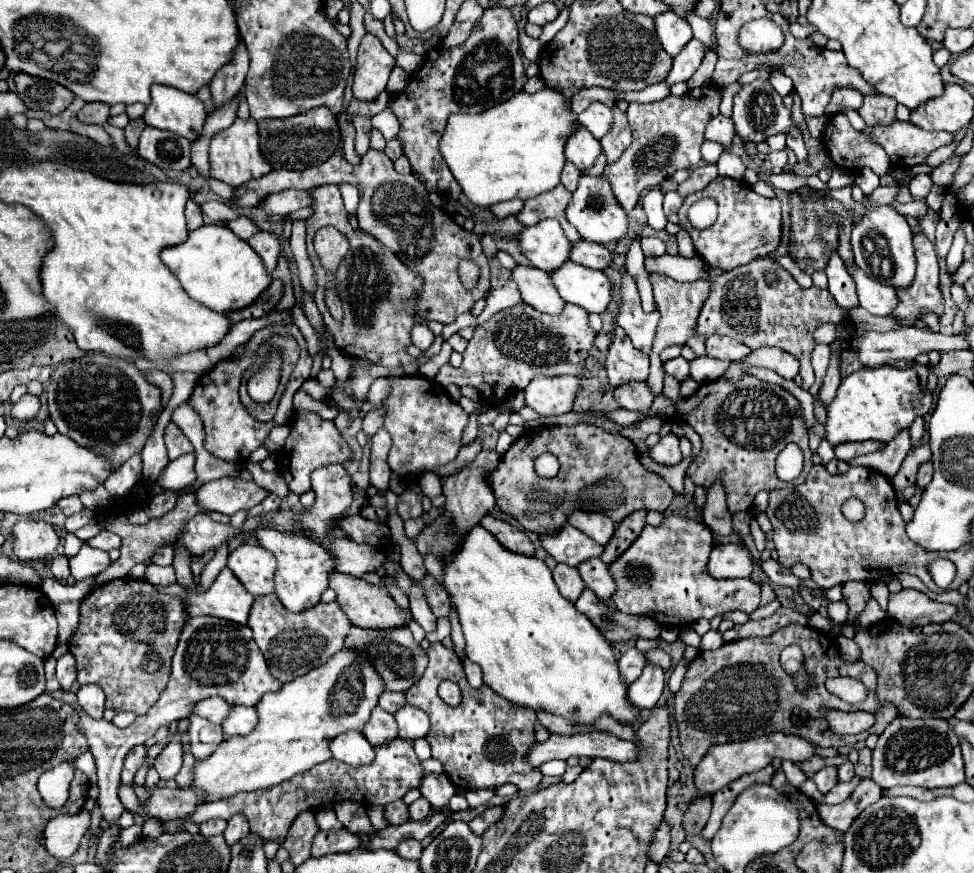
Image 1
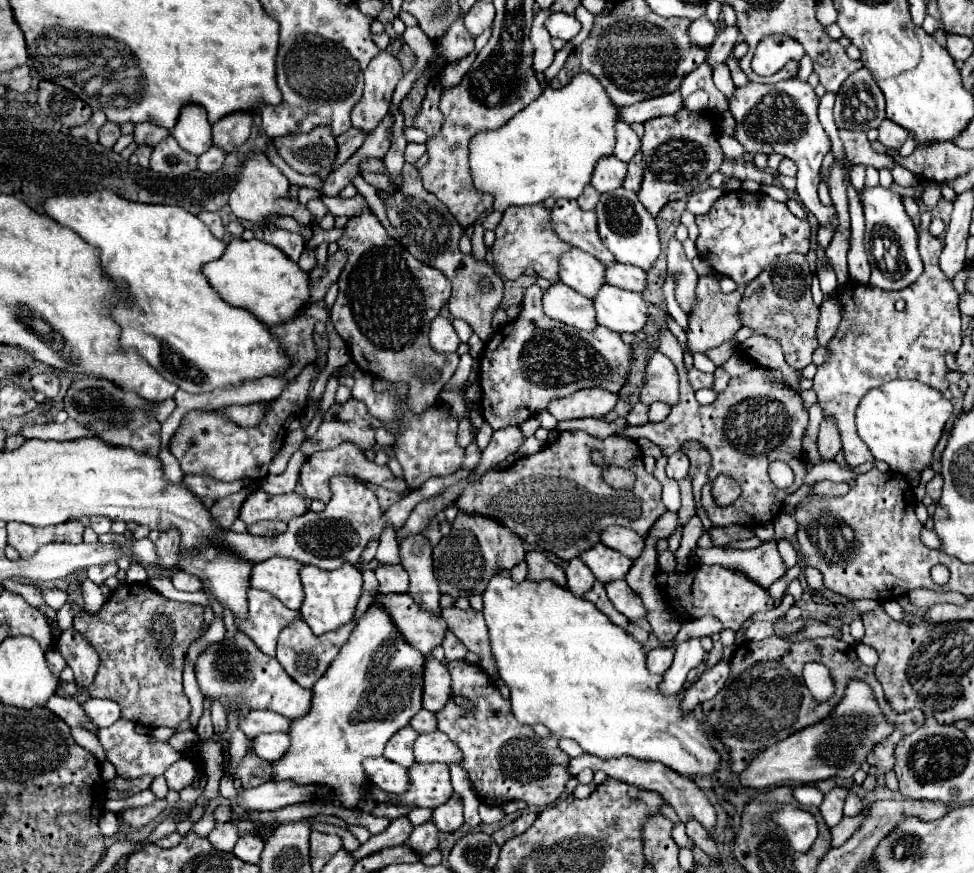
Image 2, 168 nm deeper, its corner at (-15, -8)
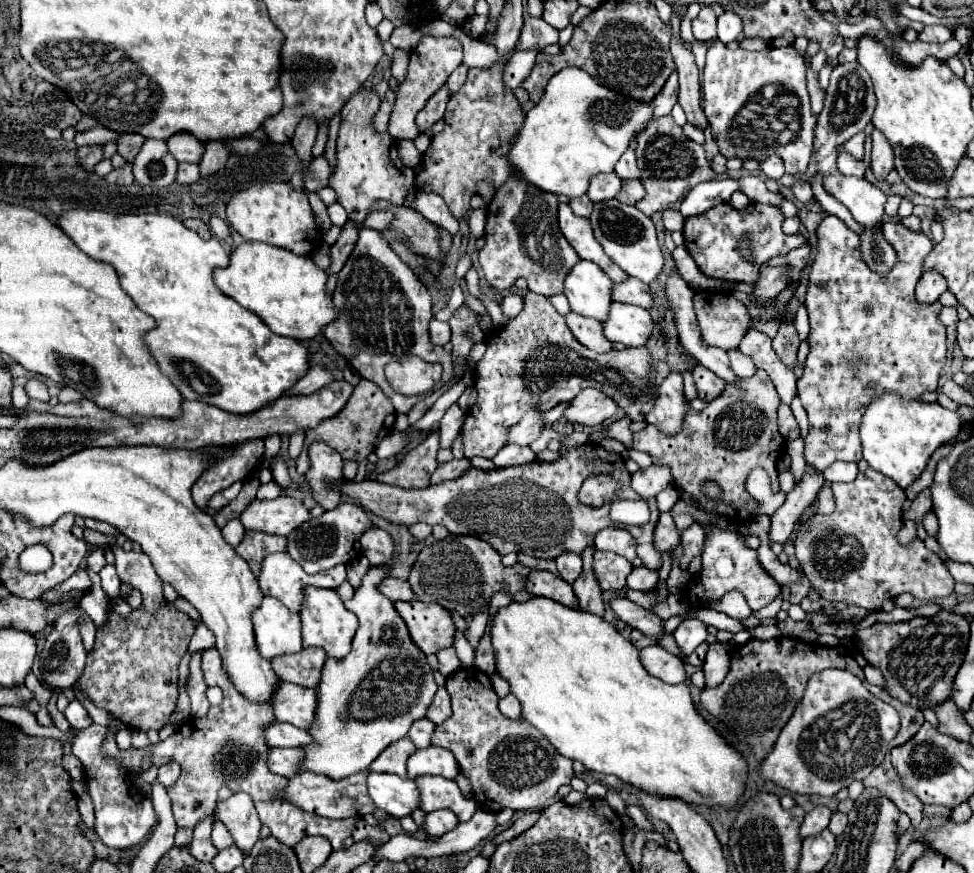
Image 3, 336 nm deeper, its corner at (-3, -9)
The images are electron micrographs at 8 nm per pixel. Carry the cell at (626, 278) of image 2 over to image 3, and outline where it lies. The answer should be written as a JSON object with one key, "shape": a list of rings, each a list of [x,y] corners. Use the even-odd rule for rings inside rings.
{"shape":[[[626,277],[626,281],[614,283],[612,299],[620,301],[620,303],[640,305],[644,309],[648,309],[652,305],[650,287],[646,283],[642,283],[642,281],[636,281],[636,277]]]}

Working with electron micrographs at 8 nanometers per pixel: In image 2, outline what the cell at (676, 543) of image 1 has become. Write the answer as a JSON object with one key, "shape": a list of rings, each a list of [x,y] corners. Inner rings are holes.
{"shape":[[[662,552],[658,556],[658,574],[656,574],[658,584],[664,588],[666,596],[672,600],[680,600],[684,606],[686,618],[700,618],[700,616],[716,616],[724,628],[732,628],[734,632],[740,630],[744,620],[748,620],[754,612],[764,612],[774,608],[772,596],[760,588],[754,580],[748,580],[742,572],[728,570],[724,566],[700,566],[692,572],[678,574],[676,572],[676,560],[672,552]]]}

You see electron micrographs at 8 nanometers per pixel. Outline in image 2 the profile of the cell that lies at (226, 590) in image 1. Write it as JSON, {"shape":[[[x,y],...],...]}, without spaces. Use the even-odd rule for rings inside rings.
{"shape":[[[250,588],[248,590],[248,618],[234,620],[238,630],[246,632],[246,636],[268,656],[276,654],[276,642],[288,624],[302,618],[300,612],[286,608],[276,596],[264,590]]]}

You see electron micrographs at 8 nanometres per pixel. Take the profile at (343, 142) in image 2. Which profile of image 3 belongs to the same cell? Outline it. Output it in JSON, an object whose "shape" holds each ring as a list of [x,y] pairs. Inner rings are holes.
{"shape":[[[324,155],[318,157],[318,159],[314,159],[310,163],[306,179],[304,179],[306,191],[320,191],[320,189],[324,189],[328,185],[330,173],[332,173],[332,169],[330,169],[330,165],[328,165],[328,161],[326,161]]]}

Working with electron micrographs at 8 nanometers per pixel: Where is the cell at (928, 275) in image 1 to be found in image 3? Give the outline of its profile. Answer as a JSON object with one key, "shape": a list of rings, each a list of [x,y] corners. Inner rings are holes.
{"shape":[[[828,215],[818,231],[816,231],[816,259],[812,261],[810,265],[810,281],[808,281],[808,291],[806,291],[806,309],[808,309],[808,315],[810,315],[810,335],[808,335],[808,343],[810,343],[810,353],[808,353],[808,359],[806,359],[806,369],[804,369],[804,375],[798,379],[798,397],[808,413],[808,421],[810,421],[810,429],[808,429],[808,435],[804,439],[806,443],[806,449],[804,449],[804,455],[806,455],[806,463],[824,471],[828,465],[832,465],[834,461],[854,461],[858,463],[862,459],[862,453],[860,453],[860,437],[858,437],[858,425],[860,425],[860,417],[864,413],[864,405],[868,405],[868,401],[872,401],[872,397],[876,393],[884,393],[884,391],[896,391],[896,393],[904,393],[904,397],[920,397],[922,393],[926,391],[936,391],[938,387],[938,379],[940,379],[940,371],[944,369],[946,365],[946,327],[942,325],[940,321],[940,309],[942,309],[942,303],[936,301],[936,303],[920,303],[916,299],[916,293],[914,293],[914,287],[924,271],[924,259],[926,255],[932,251],[934,243],[930,237],[926,237],[922,231],[912,231],[908,227],[904,227],[902,223],[884,223],[884,235],[888,237],[888,241],[892,243],[892,247],[896,249],[898,253],[898,263],[896,267],[892,269],[892,273],[888,273],[888,277],[880,277],[878,273],[872,273],[866,263],[862,261],[862,255],[860,255],[860,245],[858,245],[858,235],[842,221],[838,219],[836,215]]]}

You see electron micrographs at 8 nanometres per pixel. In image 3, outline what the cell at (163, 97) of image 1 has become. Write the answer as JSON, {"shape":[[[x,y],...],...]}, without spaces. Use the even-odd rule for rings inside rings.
{"shape":[[[176,133],[166,143],[176,161],[200,163],[200,155],[204,153],[204,143],[198,141],[192,133]]]}

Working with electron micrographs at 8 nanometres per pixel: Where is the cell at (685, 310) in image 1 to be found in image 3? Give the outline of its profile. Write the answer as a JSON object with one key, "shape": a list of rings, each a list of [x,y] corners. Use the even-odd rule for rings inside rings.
{"shape":[[[696,291],[694,311],[706,345],[730,351],[748,331],[750,313],[730,291]]]}

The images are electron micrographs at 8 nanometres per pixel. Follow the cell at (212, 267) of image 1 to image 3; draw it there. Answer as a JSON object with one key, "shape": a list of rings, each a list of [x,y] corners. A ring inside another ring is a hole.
{"shape":[[[246,241],[230,253],[228,267],[214,269],[212,277],[222,293],[256,313],[276,335],[314,339],[328,321],[336,319],[334,303],[326,299],[324,271],[318,269],[312,259],[294,255],[282,247]]]}

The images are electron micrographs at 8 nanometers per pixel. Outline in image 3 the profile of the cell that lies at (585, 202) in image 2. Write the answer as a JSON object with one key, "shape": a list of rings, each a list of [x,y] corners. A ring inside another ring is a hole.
{"shape":[[[588,195],[572,199],[572,201],[570,201],[570,207],[572,207],[572,211],[574,211],[576,215],[580,215],[580,217],[588,217],[588,215],[592,213],[592,201],[588,199]]]}

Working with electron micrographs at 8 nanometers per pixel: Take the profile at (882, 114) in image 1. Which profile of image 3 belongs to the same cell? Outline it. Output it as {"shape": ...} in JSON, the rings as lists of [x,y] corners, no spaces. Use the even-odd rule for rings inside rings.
{"shape":[[[878,129],[872,131],[872,165],[870,167],[880,179],[884,179],[894,169],[894,149],[888,143],[888,139],[880,135]]]}

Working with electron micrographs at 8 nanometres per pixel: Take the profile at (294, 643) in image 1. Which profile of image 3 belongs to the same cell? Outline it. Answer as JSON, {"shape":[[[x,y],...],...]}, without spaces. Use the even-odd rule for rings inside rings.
{"shape":[[[302,647],[298,653],[284,653],[272,659],[272,669],[280,681],[296,683],[302,687],[316,687],[322,665],[326,661],[324,649]]]}

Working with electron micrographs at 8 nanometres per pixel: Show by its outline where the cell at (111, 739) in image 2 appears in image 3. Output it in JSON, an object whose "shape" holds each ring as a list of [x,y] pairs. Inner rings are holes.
{"shape":[[[214,647],[204,651],[202,671],[204,671],[206,685],[218,685],[224,691],[222,703],[216,707],[210,707],[206,717],[188,719],[186,723],[182,723],[178,727],[178,731],[172,737],[168,737],[162,743],[150,744],[143,750],[130,747],[130,749],[122,751],[116,745],[118,729],[108,727],[108,733],[102,743],[102,753],[128,773],[139,771],[146,756],[149,757],[152,765],[160,767],[160,765],[168,763],[166,755],[172,755],[172,761],[176,761],[182,767],[180,781],[172,789],[168,789],[168,795],[172,795],[172,811],[174,811],[174,819],[176,819],[178,827],[194,827],[196,821],[200,821],[202,817],[212,813],[220,787],[228,785],[232,793],[244,791],[254,799],[254,805],[256,805],[262,825],[270,827],[270,833],[276,839],[280,839],[284,845],[294,847],[306,835],[322,835],[338,851],[342,847],[344,839],[352,835],[356,817],[354,819],[328,819],[328,817],[308,813],[292,803],[276,801],[276,797],[272,797],[272,793],[276,793],[276,789],[282,789],[284,781],[288,781],[288,779],[274,775],[266,767],[264,753],[268,751],[268,745],[264,741],[264,733],[260,733],[260,725],[264,725],[264,721],[274,721],[272,707],[266,703],[252,703],[242,693],[238,693],[238,689],[230,681],[228,673],[224,671],[220,653]]]}

